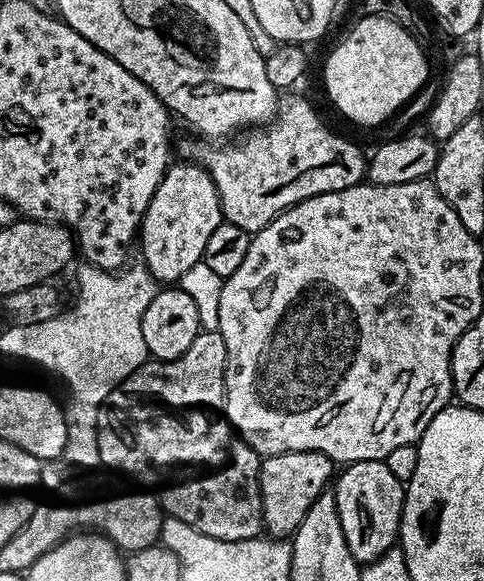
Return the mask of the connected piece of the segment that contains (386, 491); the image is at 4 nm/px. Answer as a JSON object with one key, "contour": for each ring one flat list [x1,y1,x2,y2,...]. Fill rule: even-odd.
{"contour":[[365,460,345,465,341,469,332,491,340,510,340,526,344,526,344,538,348,538,348,550,359,565,374,563,399,543,398,531,402,525,402,507,406,497,403,481,388,470,385,460]]}

